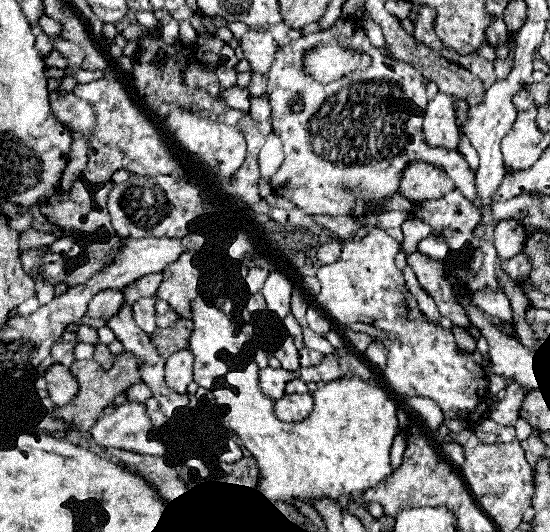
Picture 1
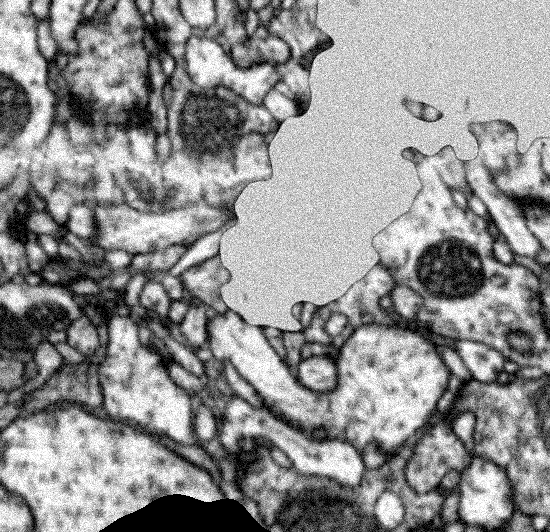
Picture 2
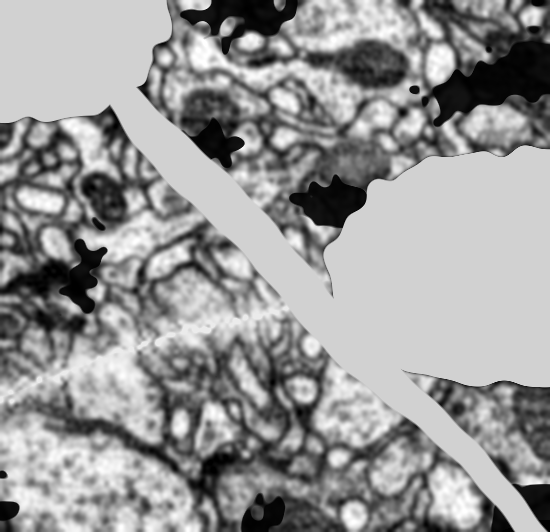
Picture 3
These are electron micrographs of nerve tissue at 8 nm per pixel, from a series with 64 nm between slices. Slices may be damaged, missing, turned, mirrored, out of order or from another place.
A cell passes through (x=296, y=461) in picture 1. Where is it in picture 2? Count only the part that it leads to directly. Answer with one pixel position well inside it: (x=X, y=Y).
(x=390, y=378)

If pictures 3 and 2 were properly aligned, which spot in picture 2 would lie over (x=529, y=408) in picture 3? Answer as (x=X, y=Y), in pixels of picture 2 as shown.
(x=546, y=413)

